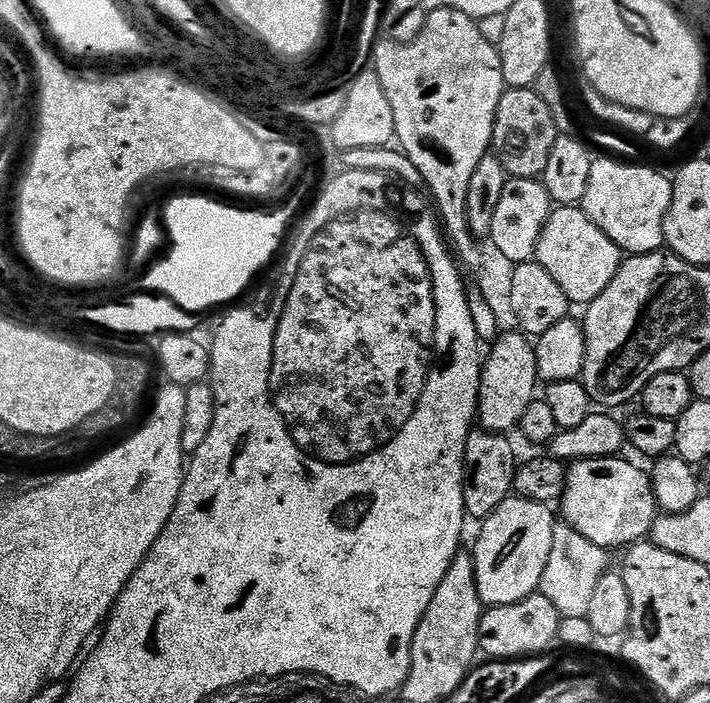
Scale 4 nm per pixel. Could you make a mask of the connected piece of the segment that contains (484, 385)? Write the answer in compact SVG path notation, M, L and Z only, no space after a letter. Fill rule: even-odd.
M513 330L496 340L492 353L487 353L480 370L480 407L478 424L485 432L508 434L519 429L526 406L537 399L536 350L529 337Z

